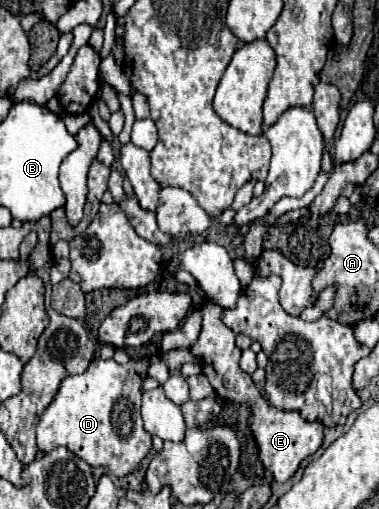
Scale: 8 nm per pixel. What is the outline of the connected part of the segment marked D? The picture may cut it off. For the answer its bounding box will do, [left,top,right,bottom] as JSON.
[36,358,152,478]

